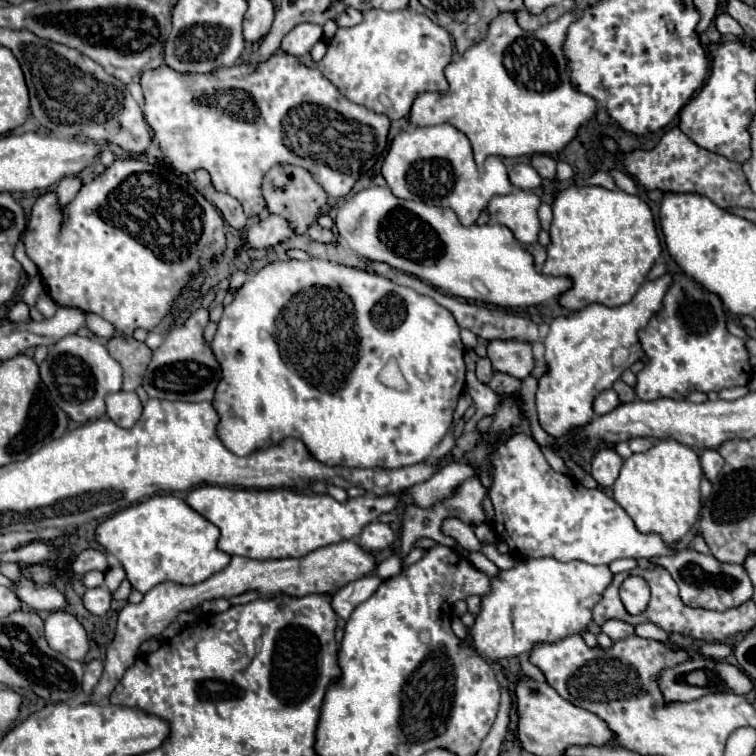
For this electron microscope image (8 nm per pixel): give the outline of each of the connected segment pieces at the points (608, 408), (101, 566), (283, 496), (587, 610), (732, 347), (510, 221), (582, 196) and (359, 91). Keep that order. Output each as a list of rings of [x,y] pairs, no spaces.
[[[604,390],[604,392],[600,392],[600,394],[596,396],[596,400],[594,400],[594,412],[596,412],[598,416],[604,416],[604,414],[612,412],[618,404],[620,404],[620,402],[618,402],[618,394],[616,394],[614,390]]]
[[[84,550],[78,556],[74,556],[74,560],[70,562],[70,570],[72,570],[72,574],[82,576],[90,570],[106,572],[108,564],[110,564],[110,560],[106,558],[106,554],[102,550]]]
[[[206,484],[206,486],[194,488],[188,494],[186,502],[196,512],[200,512],[206,520],[210,520],[212,524],[216,524],[220,528],[218,550],[222,550],[230,556],[246,556],[252,560],[270,560],[270,558],[286,558],[286,556],[300,558],[316,548],[358,538],[366,524],[374,522],[384,512],[392,512],[398,504],[398,498],[396,496],[360,496],[360,498],[350,498],[348,502],[336,502],[330,494],[306,494],[306,492],[286,490],[286,488],[234,490],[234,488],[226,488],[226,486]]]
[[[526,558],[510,570],[500,570],[490,580],[490,594],[482,596],[480,612],[474,618],[474,626],[468,628],[468,636],[462,640],[462,644],[472,648],[486,662],[496,662],[526,654],[536,642],[558,642],[564,636],[580,634],[592,620],[592,606],[596,606],[610,582],[612,572],[608,566],[592,566],[582,560],[560,562],[554,558]]]
[[[674,274],[672,284],[662,300],[662,310],[648,322],[646,328],[638,332],[642,350],[648,358],[646,366],[636,374],[638,382],[634,386],[636,396],[640,400],[652,400],[652,398],[674,398],[684,400],[690,392],[720,392],[724,388],[732,386],[746,386],[752,376],[752,366],[748,360],[746,340],[736,338],[726,328],[726,308],[722,306],[722,300],[718,294],[708,292],[702,284],[698,284],[694,278],[686,274]]]
[[[518,190],[506,196],[496,196],[488,202],[490,220],[512,230],[514,238],[522,244],[534,244],[538,240],[540,222],[538,210],[540,198],[530,190]]]
[[[570,186],[562,190],[560,196],[552,202],[552,210],[554,218],[550,226],[548,258],[542,266],[542,272],[546,276],[566,276],[572,280],[572,288],[558,296],[560,306],[566,310],[582,310],[594,302],[610,308],[628,304],[638,288],[646,282],[648,270],[662,252],[654,216],[648,204],[638,196],[626,194],[622,190],[606,190],[600,186]]]
[[[368,10],[364,12],[364,22],[360,26],[340,28],[336,32],[336,36],[328,44],[326,56],[318,62],[318,70],[350,102],[356,102],[378,114],[384,114],[390,120],[400,120],[406,118],[406,114],[410,112],[416,94],[440,92],[448,88],[448,82],[444,78],[444,66],[450,60],[452,60],[450,34],[442,26],[432,22],[428,16],[422,16],[412,10],[400,10],[400,12]]]

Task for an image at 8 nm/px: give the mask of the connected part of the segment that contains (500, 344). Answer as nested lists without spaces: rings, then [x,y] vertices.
[[[514,338],[508,340],[490,340],[488,358],[498,372],[506,372],[518,380],[524,380],[534,370],[534,354],[530,342],[520,342]]]

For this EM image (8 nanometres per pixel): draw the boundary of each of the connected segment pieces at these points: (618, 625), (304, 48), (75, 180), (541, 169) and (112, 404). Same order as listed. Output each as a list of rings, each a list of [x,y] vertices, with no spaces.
[[[606,620],[604,626],[602,626],[602,632],[608,634],[612,640],[620,640],[620,638],[626,638],[630,634],[634,634],[634,626],[628,624],[628,622],[622,622],[622,620]]]
[[[298,24],[282,38],[282,50],[292,56],[302,56],[312,50],[312,46],[322,40],[324,28],[320,24]]]
[[[64,176],[64,178],[58,182],[58,186],[56,186],[56,194],[58,194],[60,204],[62,204],[62,206],[68,204],[68,202],[76,196],[76,192],[80,190],[80,186],[82,186],[82,180],[80,180],[78,176]]]
[[[534,154],[534,156],[530,158],[530,166],[532,166],[542,178],[550,178],[550,180],[556,178],[556,160],[554,160],[552,156]]]
[[[116,392],[106,396],[106,406],[108,406],[108,418],[114,420],[122,428],[132,428],[140,414],[142,414],[142,402],[136,392]]]

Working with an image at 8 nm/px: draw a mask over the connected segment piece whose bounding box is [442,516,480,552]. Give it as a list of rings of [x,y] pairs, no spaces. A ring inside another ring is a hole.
[[[450,516],[450,518],[446,518],[446,520],[442,522],[442,532],[444,532],[446,536],[454,538],[454,540],[456,540],[462,548],[466,548],[468,552],[480,550],[480,542],[478,542],[478,538],[474,536],[472,526],[464,524],[462,520],[458,520],[458,518],[454,518],[454,516]]]

